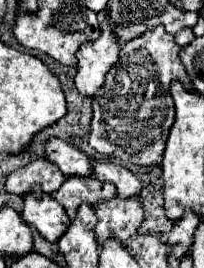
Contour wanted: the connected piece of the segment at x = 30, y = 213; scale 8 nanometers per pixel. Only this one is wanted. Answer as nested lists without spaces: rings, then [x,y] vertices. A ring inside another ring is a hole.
[[[34,193],[30,197],[28,195],[24,197],[22,217],[30,225],[34,225],[38,233],[50,243],[56,243],[58,237],[62,237],[62,233],[66,233],[70,225],[70,219],[62,209],[62,205],[44,193]]]

